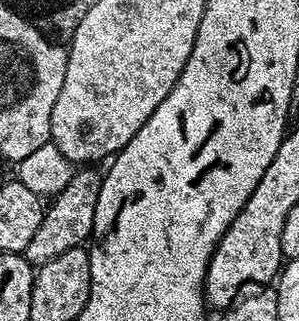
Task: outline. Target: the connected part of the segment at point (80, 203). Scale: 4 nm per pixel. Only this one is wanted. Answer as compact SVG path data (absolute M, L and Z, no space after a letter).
M85 165L74 170L71 181L63 185L58 195L52 196L51 202L45 207L45 216L39 225L35 237L31 237L31 245L23 253L25 260L34 265L51 261L51 257L59 257L59 253L67 253L67 249L80 247L93 234L95 225L95 205L99 205L99 189L101 188L102 172L93 165Z

